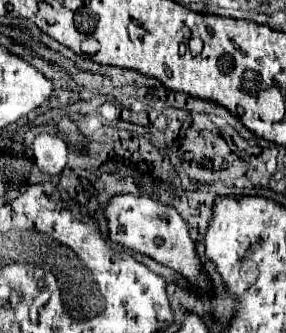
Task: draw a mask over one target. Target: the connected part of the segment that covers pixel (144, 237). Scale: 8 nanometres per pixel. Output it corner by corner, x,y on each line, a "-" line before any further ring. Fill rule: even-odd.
114,195
106,209
104,209
106,225
108,225
108,239
112,245
120,245
126,249
132,249
136,253
142,253
178,273
182,273
188,281
196,283
200,289
210,293
206,275
202,273
200,261
196,257
194,241
188,235
186,221
172,209
166,207
148,195

